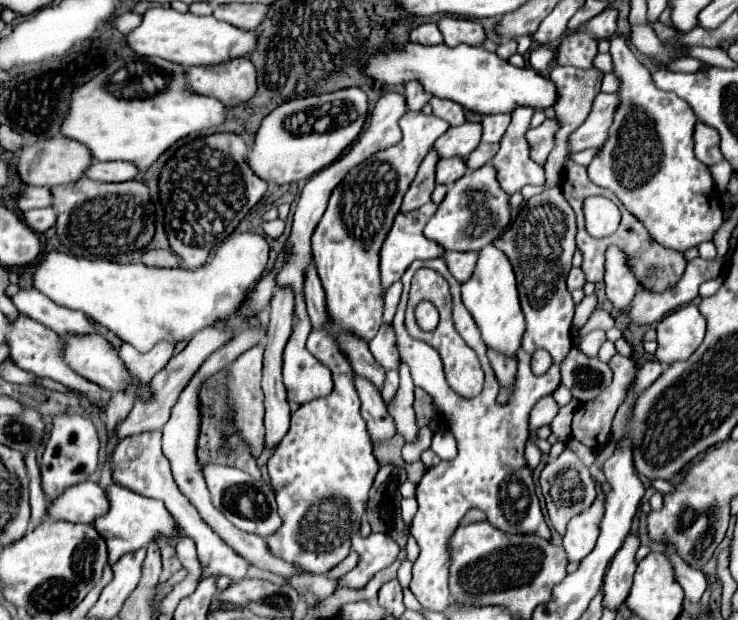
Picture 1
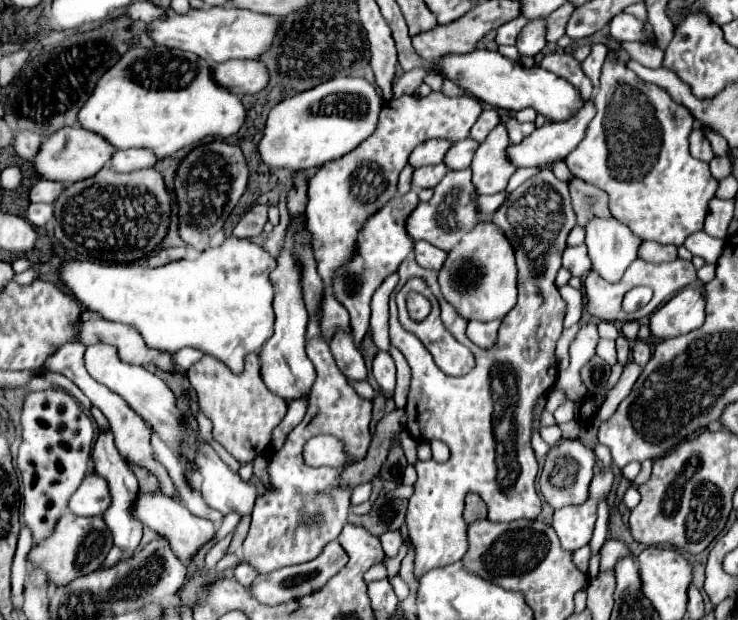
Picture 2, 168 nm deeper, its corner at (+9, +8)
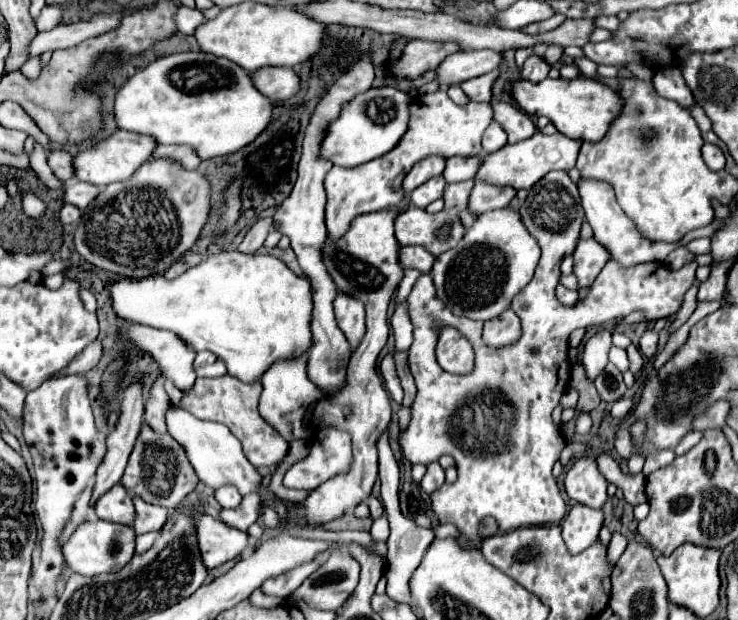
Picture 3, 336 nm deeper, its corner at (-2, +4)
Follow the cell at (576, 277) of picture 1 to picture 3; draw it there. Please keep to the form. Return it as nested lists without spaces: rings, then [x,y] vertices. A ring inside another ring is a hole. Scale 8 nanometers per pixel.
[[[581,239],[575,249],[575,265],[573,265],[573,275],[577,277],[579,289],[591,287],[593,281],[597,279],[599,271],[603,265],[611,259],[609,251],[595,239]]]

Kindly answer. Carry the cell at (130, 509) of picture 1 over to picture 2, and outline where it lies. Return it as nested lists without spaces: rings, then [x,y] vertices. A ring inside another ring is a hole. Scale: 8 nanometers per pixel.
[[[138,491],[136,499],[132,503],[132,513],[144,527],[148,527],[148,529],[156,531],[160,537],[164,537],[170,543],[176,557],[182,561],[188,561],[198,551],[198,547],[202,547],[206,541],[210,541],[214,537],[212,521],[192,515],[182,503],[176,503],[176,499],[168,499],[166,495],[160,495],[160,493]]]

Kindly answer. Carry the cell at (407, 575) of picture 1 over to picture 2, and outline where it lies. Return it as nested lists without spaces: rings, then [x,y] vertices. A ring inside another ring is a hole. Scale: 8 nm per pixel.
[[[388,531],[378,538],[386,556],[389,558],[396,556],[403,544],[400,531]]]

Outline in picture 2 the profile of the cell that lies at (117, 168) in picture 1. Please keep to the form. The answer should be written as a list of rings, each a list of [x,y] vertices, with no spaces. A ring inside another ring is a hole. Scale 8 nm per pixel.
[[[124,149],[124,151],[114,151],[108,167],[116,173],[124,173],[124,171],[136,171],[136,169],[152,167],[156,161],[158,161],[158,157],[154,157],[152,151]]]

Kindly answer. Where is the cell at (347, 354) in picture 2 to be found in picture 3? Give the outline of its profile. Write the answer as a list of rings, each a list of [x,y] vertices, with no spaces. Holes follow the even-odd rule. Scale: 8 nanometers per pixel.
[[[337,291],[337,297],[333,301],[335,307],[335,317],[337,317],[337,325],[339,329],[345,333],[347,341],[353,345],[351,349],[355,349],[359,345],[359,339],[363,337],[363,329],[365,329],[365,307],[359,299]]]

